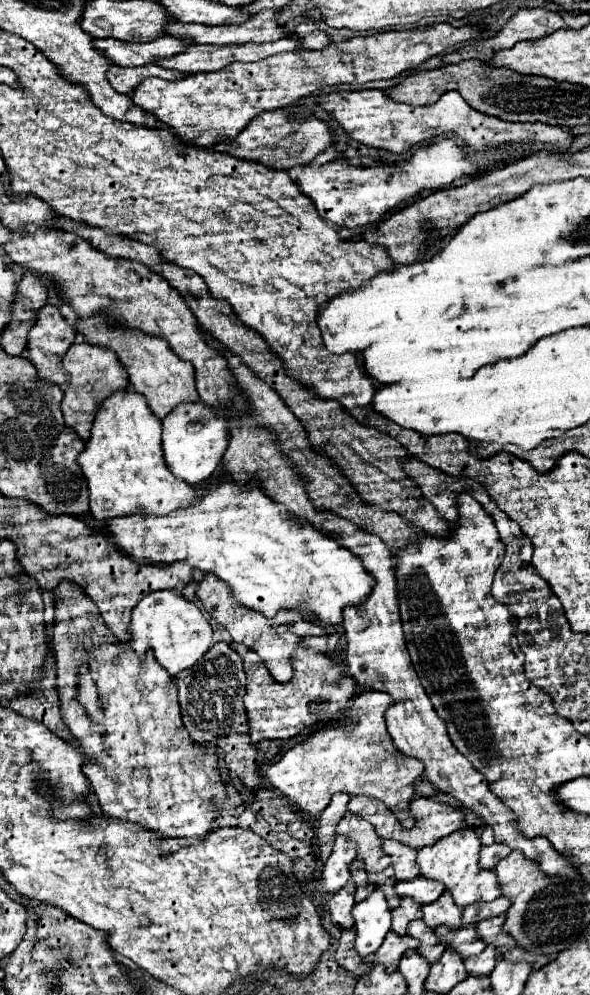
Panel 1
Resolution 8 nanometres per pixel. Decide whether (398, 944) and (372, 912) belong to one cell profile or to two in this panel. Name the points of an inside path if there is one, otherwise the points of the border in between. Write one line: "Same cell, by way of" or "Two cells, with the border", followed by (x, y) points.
Two cells, with the border (365, 959), (379, 950), (379, 947), (381, 947), (383, 941), (385, 940), (385, 937), (387, 936), (387, 933), (391, 930)

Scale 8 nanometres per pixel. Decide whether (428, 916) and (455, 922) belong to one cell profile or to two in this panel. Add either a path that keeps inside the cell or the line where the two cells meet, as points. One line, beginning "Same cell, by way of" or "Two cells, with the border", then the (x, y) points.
Same cell, by way of (441, 914)

